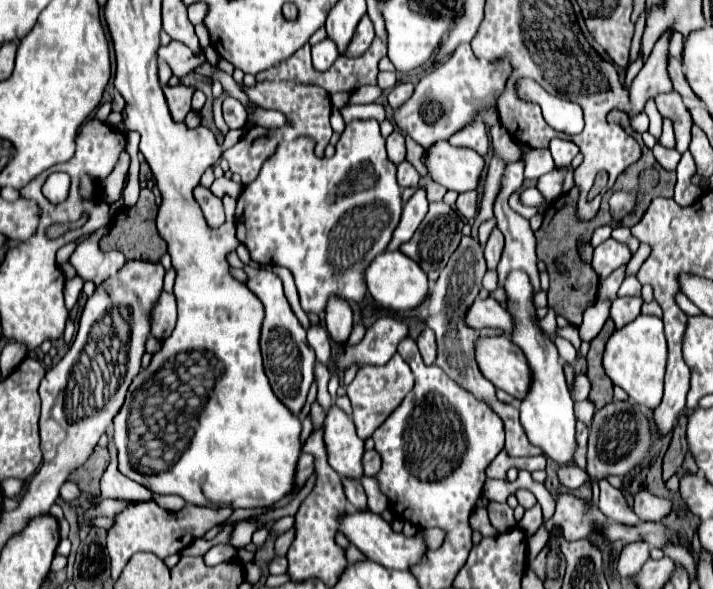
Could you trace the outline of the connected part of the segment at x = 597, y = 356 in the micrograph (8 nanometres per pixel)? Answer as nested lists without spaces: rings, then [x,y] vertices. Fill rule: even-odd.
[[[609,318],[608,324],[605,324],[601,332],[590,342],[590,350],[587,354],[587,378],[591,382],[591,392],[589,400],[597,408],[603,408],[605,404],[613,402],[613,382],[605,376],[602,366],[602,357],[605,349],[605,340],[615,330],[614,322]]]

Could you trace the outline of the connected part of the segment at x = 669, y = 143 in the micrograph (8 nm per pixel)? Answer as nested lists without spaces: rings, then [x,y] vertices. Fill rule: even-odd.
[[[663,120],[663,134],[659,138],[659,144],[665,148],[675,148],[675,136],[673,136],[673,124],[671,120]]]

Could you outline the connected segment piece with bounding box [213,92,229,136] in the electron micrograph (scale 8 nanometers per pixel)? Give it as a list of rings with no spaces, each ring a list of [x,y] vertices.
[[[223,92],[223,96],[221,96],[219,100],[215,100],[213,103],[214,122],[218,130],[223,134],[223,136],[226,136],[226,134],[229,131],[229,128],[225,124],[225,121],[223,119],[223,114],[222,114],[222,103],[223,100],[225,100],[225,96],[227,96],[227,94]]]

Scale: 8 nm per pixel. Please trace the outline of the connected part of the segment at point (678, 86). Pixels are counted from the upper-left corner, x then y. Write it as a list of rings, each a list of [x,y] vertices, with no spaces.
[[[669,55],[668,57],[668,73],[673,83],[673,89],[678,92],[683,98],[693,98],[697,100],[697,96],[693,94],[684,74],[681,62]]]

